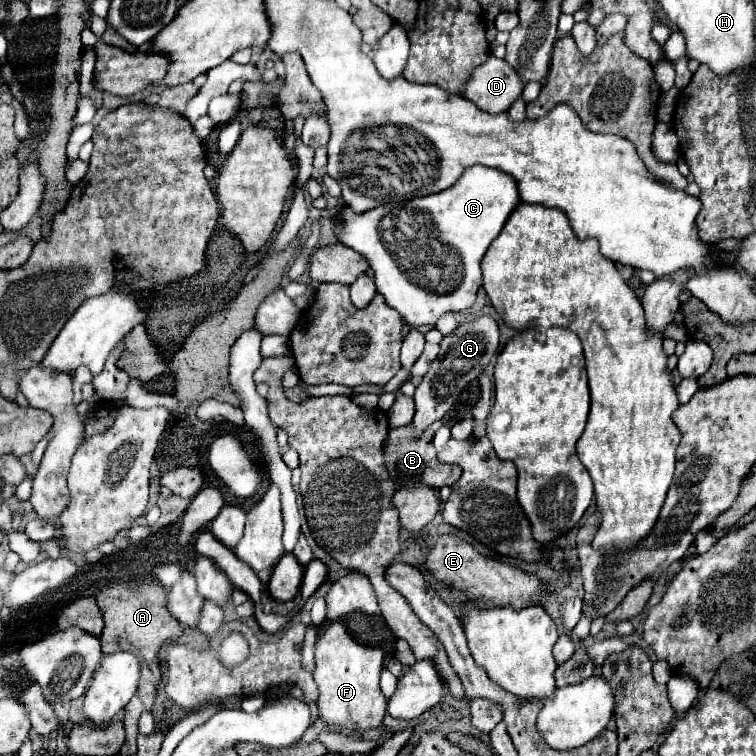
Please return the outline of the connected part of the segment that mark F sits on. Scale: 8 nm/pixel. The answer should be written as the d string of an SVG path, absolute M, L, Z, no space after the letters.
M328 621L322 629L322 635L316 641L314 649L314 681L318 685L320 697L318 697L318 711L320 717L334 729L346 729L346 731L366 731L370 727L382 727L382 719L386 713L386 697L380 691L380 673L385 664L385 654L379 647L370 647L356 643L352 635L346 631L342 621Z

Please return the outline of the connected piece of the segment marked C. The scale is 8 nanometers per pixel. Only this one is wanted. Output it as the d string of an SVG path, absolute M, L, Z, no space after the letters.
M474 165L468 167L450 189L434 195L408 199L404 203L380 205L362 215L356 215L350 207L344 207L334 217L334 233L342 245L358 251L370 263L376 289L384 295L386 303L412 327L426 327L436 325L438 317L446 311L456 313L474 305L476 293L482 287L482 257L520 203L520 191L512 175L492 167Z

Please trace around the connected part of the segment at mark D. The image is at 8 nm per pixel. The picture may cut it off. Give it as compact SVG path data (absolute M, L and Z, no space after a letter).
M490 55L490 59L486 63L478 65L470 73L470 79L464 85L462 95L466 99L470 99L476 107L480 107L488 113L502 113L502 111L508 111L510 105L522 95L522 89L524 89L524 83L518 79L518 73L504 59L498 59L498 57Z

